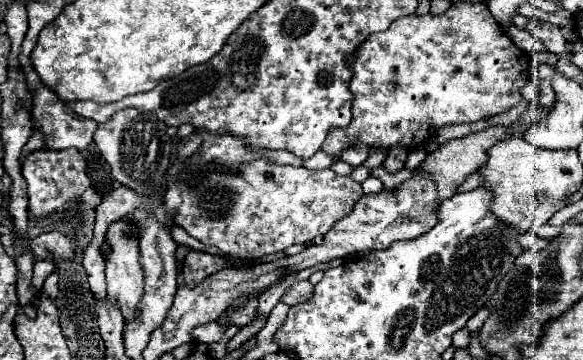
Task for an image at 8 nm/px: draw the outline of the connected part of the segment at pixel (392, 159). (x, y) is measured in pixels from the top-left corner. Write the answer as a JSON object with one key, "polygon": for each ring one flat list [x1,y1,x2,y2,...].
{"polygon":[[391,147,391,151,389,151,383,167,385,167,387,171,391,171,391,173,393,173,393,171,399,171,399,169,403,167,405,159,407,159,407,147]]}

